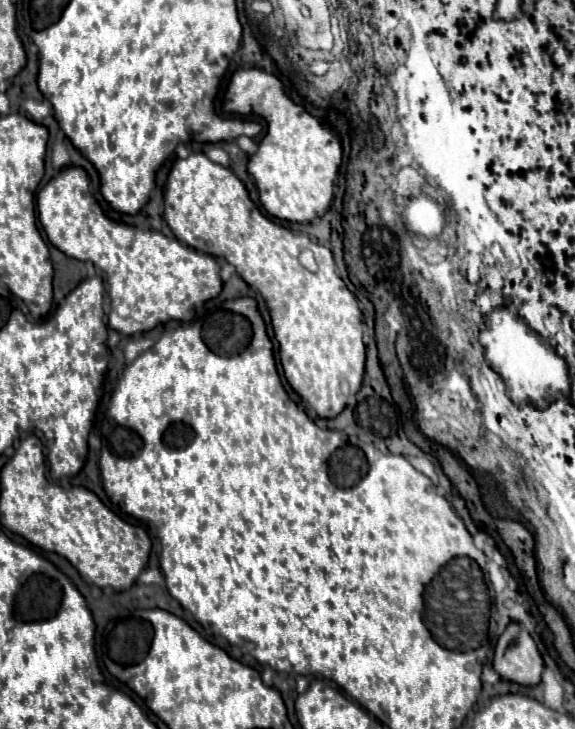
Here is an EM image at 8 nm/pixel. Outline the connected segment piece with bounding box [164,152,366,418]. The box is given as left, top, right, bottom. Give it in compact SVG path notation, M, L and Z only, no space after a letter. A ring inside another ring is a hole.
M190 154L178 160L166 182L164 218L174 236L190 248L204 250L214 256L226 258L236 266L238 274L258 290L270 308L276 340L280 342L280 362L290 386L316 410L322 418L338 416L350 394L356 394L366 366L366 346L362 342L362 310L356 296L346 288L344 280L336 274L336 262L326 246L306 246L306 234L292 232L270 218L266 218L258 206L250 200L242 180L230 170L212 162L206 154ZM302 250L312 250L318 262L318 272L306 270L298 262Z

